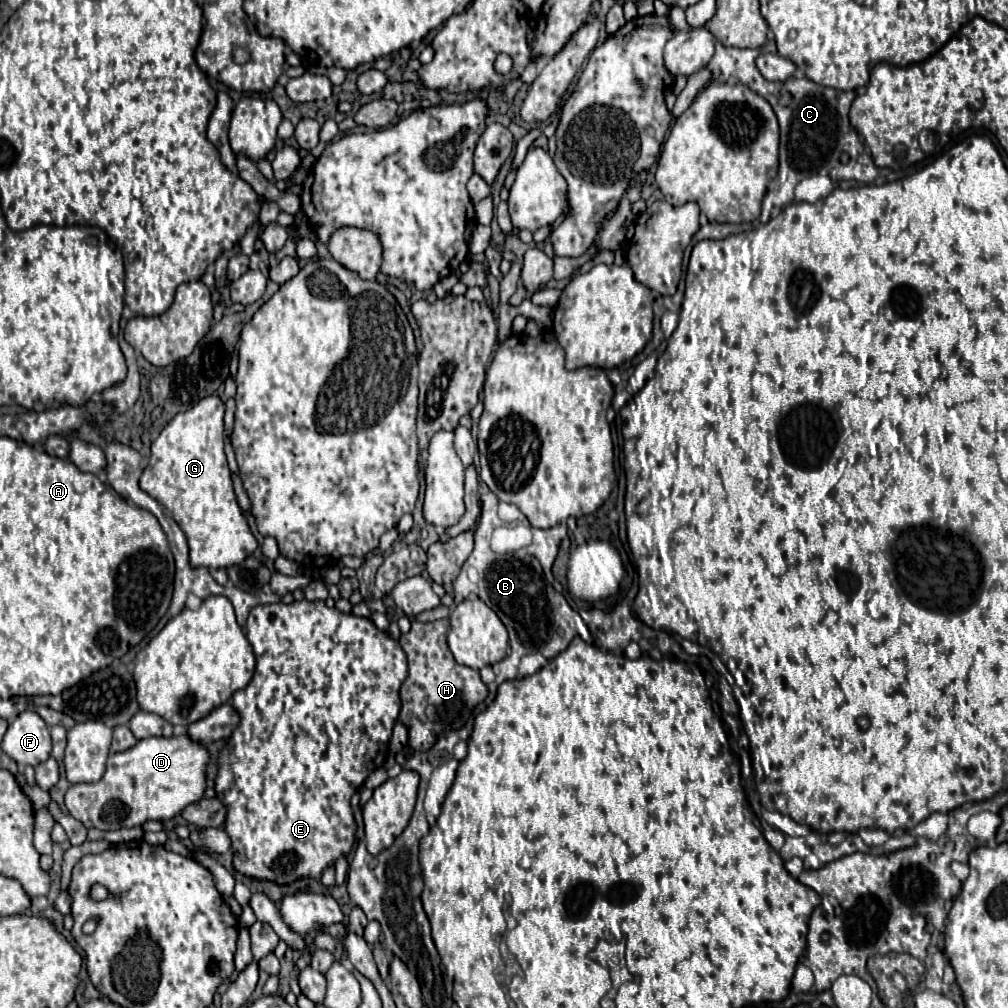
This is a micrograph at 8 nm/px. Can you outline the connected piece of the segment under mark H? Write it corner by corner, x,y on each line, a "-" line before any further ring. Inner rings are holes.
446,618
436,622
414,620
412,630
400,636
400,646
408,656
408,678
400,688
402,710
398,720
408,728
408,742
414,751
427,751
442,732
462,728
474,706
480,704
488,694
480,674
468,666
460,666
454,660
446,644
446,632

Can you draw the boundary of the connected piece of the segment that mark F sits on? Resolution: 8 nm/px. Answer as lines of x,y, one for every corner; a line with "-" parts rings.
32,710
18,714
18,718
8,726
8,732
4,734
2,750
18,764
36,766
44,762
52,750
46,722

